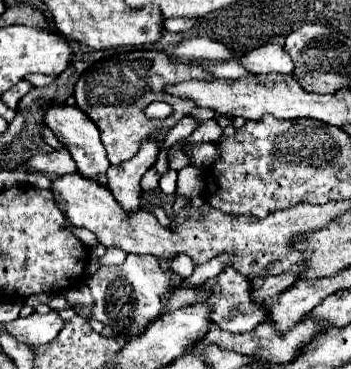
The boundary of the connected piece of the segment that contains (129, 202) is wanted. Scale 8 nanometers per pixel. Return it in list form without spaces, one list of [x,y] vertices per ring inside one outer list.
[[[146,141],[136,157],[120,165],[110,165],[106,173],[108,189],[112,191],[114,199],[126,213],[136,213],[140,209],[140,193],[142,193],[140,177],[156,163],[156,159],[158,159],[156,145]]]

